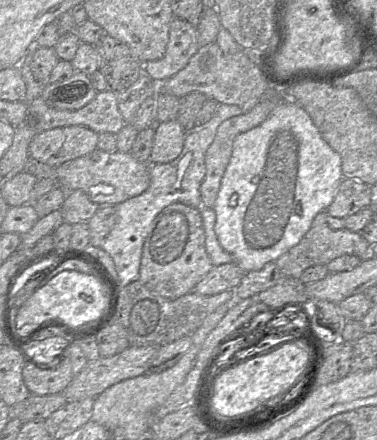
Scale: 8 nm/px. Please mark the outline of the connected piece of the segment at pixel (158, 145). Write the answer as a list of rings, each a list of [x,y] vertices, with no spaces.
[[[176,120],[156,123],[149,164],[165,164],[175,160],[182,152],[186,131]]]

